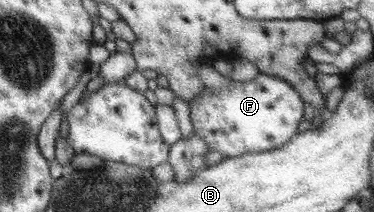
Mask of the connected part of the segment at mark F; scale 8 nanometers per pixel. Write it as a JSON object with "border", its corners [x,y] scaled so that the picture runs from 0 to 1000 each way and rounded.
{"border":[[[698,349],[676,382],[626,382],[604,420],[551,410],[505,476],[519,618],[561,693],[610,741],[719,712],[765,679],[797,623],[816,476],[765,382]]]}

